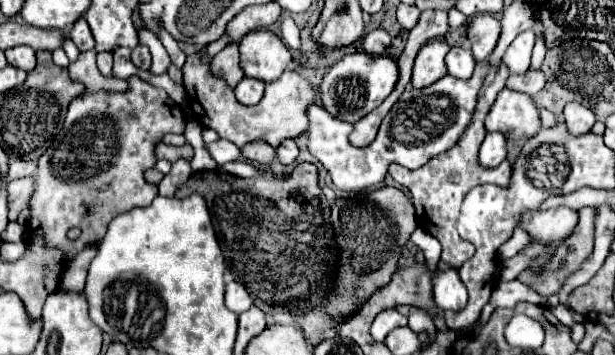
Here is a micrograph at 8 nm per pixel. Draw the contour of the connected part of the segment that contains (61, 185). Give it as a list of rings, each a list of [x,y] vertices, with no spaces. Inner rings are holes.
[[[133,75],[127,79],[129,87],[127,91],[97,91],[91,95],[83,95],[71,101],[63,129],[57,133],[51,147],[39,157],[39,169],[35,177],[35,191],[29,201],[29,225],[27,239],[43,237],[45,245],[51,249],[59,249],[65,253],[65,261],[73,259],[79,251],[83,251],[87,245],[99,245],[107,221],[111,221],[115,215],[129,211],[131,207],[147,207],[157,197],[157,185],[147,183],[143,173],[151,167],[155,167],[155,145],[167,135],[167,133],[183,133],[185,131],[185,115],[175,105],[175,101],[163,91],[153,87],[151,83],[143,81],[141,77]],[[71,227],[81,229],[81,237],[71,241],[67,239],[67,231]]]

